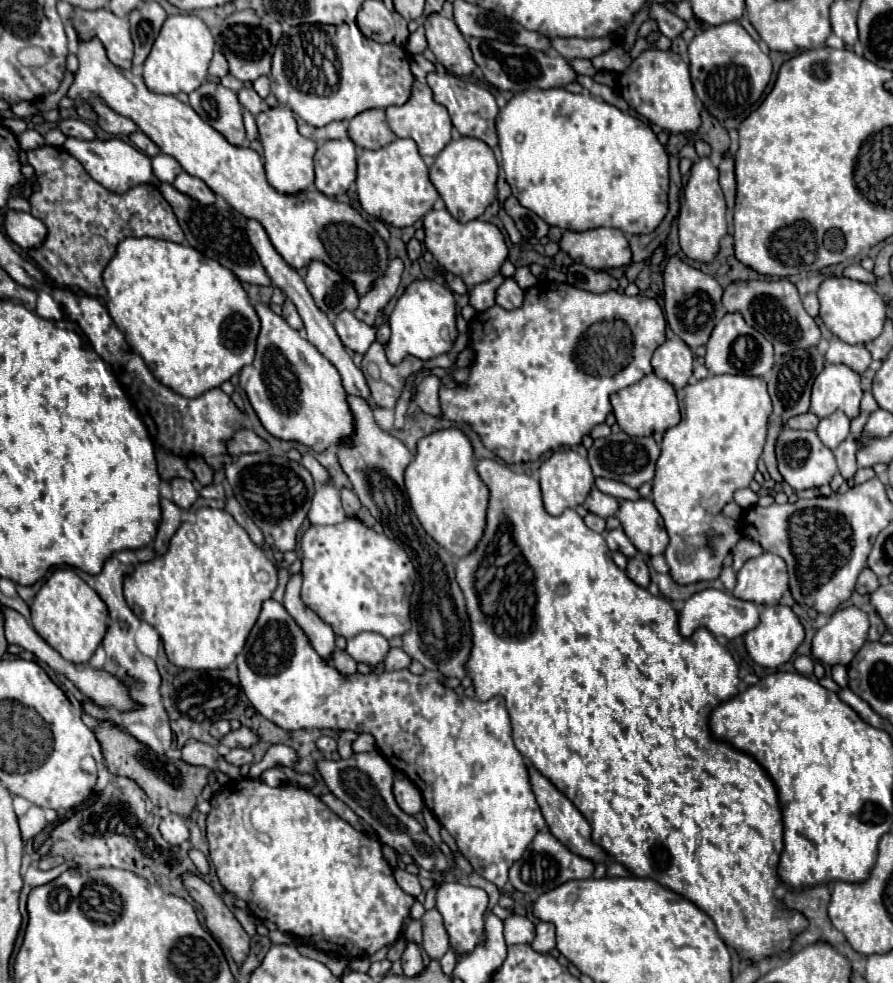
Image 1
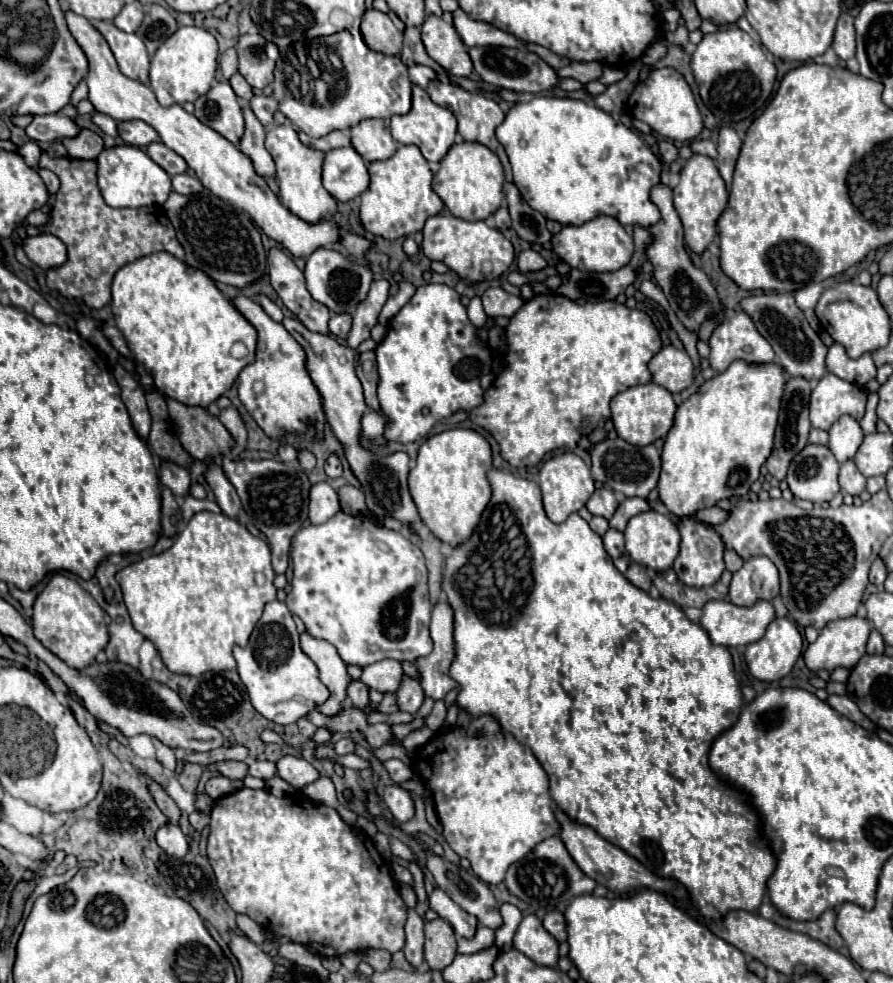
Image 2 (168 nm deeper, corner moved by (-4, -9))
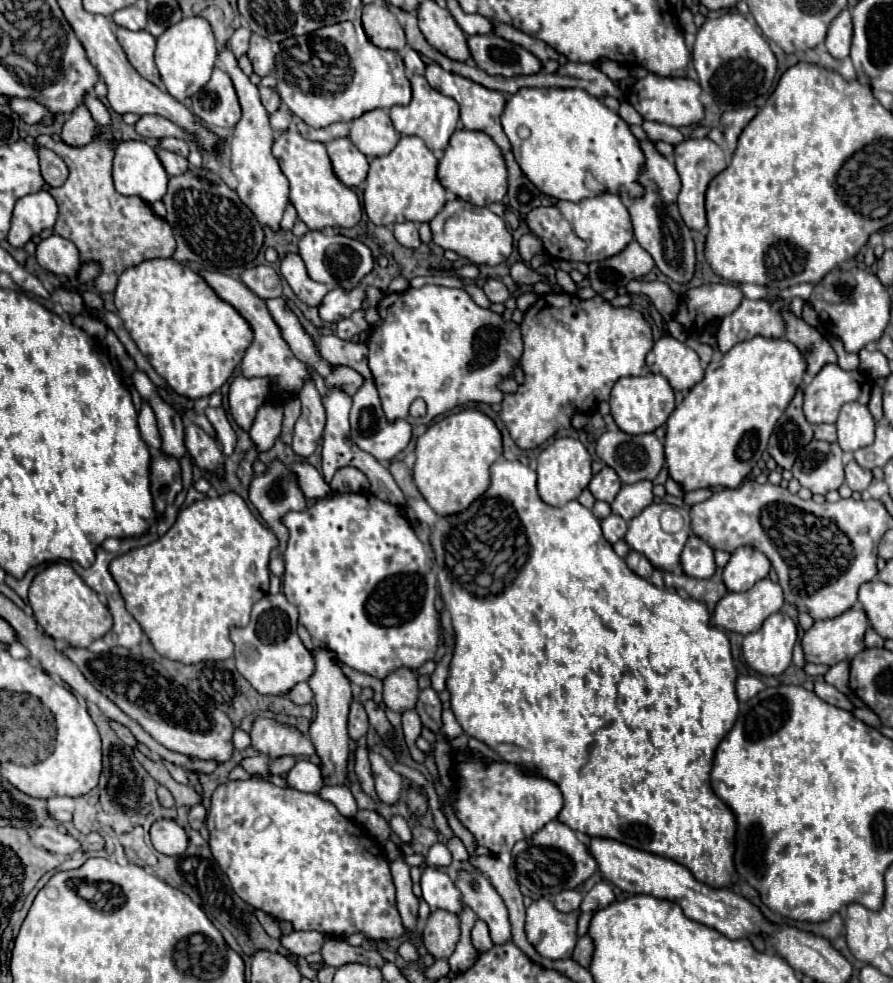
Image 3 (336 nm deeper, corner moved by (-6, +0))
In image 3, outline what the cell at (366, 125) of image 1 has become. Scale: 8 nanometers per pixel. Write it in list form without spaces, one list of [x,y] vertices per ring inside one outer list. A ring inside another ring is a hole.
[[[374,109],[350,121],[350,139],[366,157],[372,159],[388,155],[396,147],[400,133],[394,129],[388,111]]]

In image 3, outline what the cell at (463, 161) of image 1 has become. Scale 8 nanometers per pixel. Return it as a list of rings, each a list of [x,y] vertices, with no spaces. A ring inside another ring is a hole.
[[[468,129],[456,131],[450,137],[444,157],[438,163],[438,179],[442,187],[452,191],[456,197],[480,207],[502,201],[508,189],[508,171],[500,147],[490,137],[486,137],[486,133]]]

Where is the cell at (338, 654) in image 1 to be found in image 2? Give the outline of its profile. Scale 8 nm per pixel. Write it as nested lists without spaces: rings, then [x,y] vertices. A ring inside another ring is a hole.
[[[350,682],[350,686],[348,686],[348,698],[352,700],[352,704],[358,710],[364,710],[370,704],[368,686],[364,686],[364,682]]]

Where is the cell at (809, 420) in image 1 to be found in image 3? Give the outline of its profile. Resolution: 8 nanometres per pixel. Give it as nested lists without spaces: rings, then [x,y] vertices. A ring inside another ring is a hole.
[[[814,425],[814,437],[820,441],[836,441],[836,427],[834,425]]]

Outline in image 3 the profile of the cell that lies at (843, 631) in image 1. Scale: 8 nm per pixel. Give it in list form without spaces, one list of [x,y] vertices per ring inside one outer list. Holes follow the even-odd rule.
[[[852,607],[834,619],[814,621],[812,629],[806,631],[802,637],[802,649],[804,649],[806,661],[808,663],[824,663],[824,665],[850,661],[856,653],[860,653],[864,649],[866,629],[868,629],[868,617],[860,607]]]

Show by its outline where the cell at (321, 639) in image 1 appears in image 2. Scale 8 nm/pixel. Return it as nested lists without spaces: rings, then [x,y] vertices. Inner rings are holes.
[[[308,632],[300,636],[300,642],[302,642],[304,654],[308,654],[310,660],[318,666],[322,684],[330,690],[330,698],[324,704],[318,704],[316,710],[320,710],[324,716],[340,714],[344,710],[346,688],[350,684],[346,664],[336,654],[336,648],[330,642],[312,638]]]

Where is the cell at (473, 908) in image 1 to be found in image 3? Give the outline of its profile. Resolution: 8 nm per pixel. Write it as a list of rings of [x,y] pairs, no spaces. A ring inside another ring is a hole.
[[[426,867],[422,871],[420,885],[422,897],[430,905],[430,909],[446,909],[456,915],[462,911],[460,891],[454,887],[454,881],[446,873]]]

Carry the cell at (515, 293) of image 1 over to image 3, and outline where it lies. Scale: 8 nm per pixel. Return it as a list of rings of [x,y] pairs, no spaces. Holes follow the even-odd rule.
[[[488,279],[482,289],[484,289],[486,297],[490,299],[490,303],[506,303],[510,297],[508,287],[500,279]]]

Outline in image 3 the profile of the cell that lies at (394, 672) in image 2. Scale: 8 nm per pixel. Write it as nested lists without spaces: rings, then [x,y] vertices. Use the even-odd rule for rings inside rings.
[[[396,669],[384,679],[384,703],[392,711],[402,713],[406,709],[412,709],[418,691],[416,673],[412,669]]]

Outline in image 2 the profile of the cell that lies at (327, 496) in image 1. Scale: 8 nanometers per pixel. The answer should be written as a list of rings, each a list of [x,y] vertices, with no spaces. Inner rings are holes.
[[[328,482],[312,484],[310,488],[310,522],[320,524],[340,512],[340,502],[336,490]]]

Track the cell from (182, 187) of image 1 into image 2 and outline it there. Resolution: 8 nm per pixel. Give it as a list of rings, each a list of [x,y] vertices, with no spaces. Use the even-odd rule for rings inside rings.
[[[176,174],[172,176],[172,188],[178,194],[196,194],[202,190],[202,184],[196,176],[188,176],[188,174]]]

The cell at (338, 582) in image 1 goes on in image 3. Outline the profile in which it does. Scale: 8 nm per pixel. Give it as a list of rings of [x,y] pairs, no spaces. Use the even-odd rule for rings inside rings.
[[[334,493],[328,495],[326,499],[316,501],[312,507],[304,509],[302,513],[288,513],[284,517],[284,525],[290,531],[290,541],[284,553],[284,561],[286,561],[286,571],[284,571],[284,579],[282,579],[282,591],[286,595],[286,599],[298,607],[300,613],[300,623],[308,629],[308,633],[312,635],[312,639],[316,643],[324,643],[326,647],[330,647],[338,659],[362,673],[374,675],[378,679],[384,679],[388,673],[392,673],[398,667],[408,667],[412,671],[416,671],[424,661],[432,659],[436,653],[436,575],[432,573],[432,561],[428,559],[426,547],[424,543],[418,539],[418,535],[414,533],[412,525],[408,523],[408,519],[402,517],[400,509],[380,501],[378,497],[374,497],[372,493]]]

